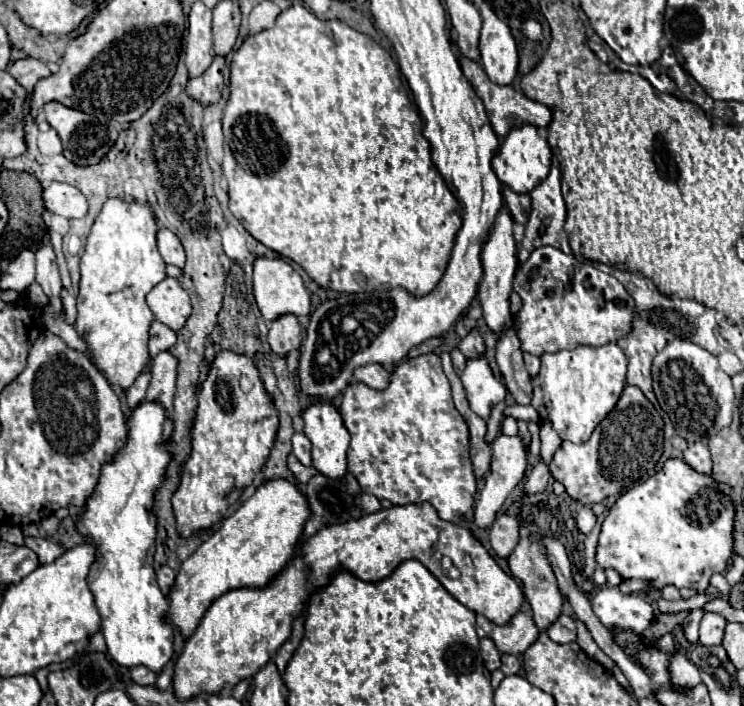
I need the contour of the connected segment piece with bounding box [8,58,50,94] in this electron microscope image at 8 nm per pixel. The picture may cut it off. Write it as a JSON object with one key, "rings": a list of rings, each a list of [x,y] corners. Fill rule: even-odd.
{"rings":[[[24,58],[24,60],[14,62],[12,66],[8,66],[8,72],[26,88],[28,94],[32,94],[38,80],[50,76],[50,70],[46,68],[46,64],[34,60],[34,58]]]}

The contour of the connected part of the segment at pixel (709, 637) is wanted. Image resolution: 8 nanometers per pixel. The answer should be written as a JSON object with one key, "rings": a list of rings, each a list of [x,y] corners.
{"rings":[[[706,612],[700,624],[700,644],[716,646],[722,642],[727,621],[722,614]]]}

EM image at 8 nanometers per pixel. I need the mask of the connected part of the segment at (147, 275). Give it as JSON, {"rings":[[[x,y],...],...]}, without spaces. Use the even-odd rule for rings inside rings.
{"rings":[[[110,198],[104,202],[88,238],[86,238],[86,252],[80,260],[80,294],[78,294],[78,318],[76,330],[88,342],[92,360],[96,368],[106,376],[108,382],[118,384],[120,388],[128,388],[146,368],[150,354],[148,354],[148,330],[154,320],[148,304],[146,294],[166,278],[166,264],[156,246],[156,232],[158,224],[154,222],[154,210],[150,204],[142,202],[126,202],[122,198]]]}

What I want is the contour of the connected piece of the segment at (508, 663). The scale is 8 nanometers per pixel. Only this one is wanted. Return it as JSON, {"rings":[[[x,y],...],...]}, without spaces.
{"rings":[[[508,654],[502,656],[502,666],[500,666],[500,670],[502,670],[506,676],[508,676],[508,674],[518,674],[520,668],[522,668],[522,664],[520,664],[520,660],[518,660],[516,656],[508,656]]]}

